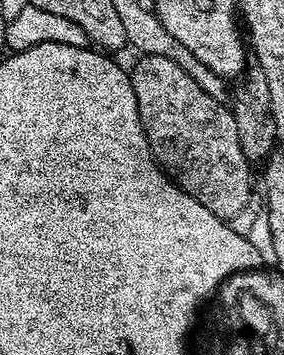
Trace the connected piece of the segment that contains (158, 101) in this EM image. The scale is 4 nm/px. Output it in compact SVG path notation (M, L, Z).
M141 55L138 60L138 63L131 67L131 78L135 89L135 101L139 105L139 117L151 153L157 158L162 171L179 189L195 197L195 201L199 201L203 209L211 209L215 217L231 220L247 205L251 194L249 187L251 163L243 155L242 146L239 145L233 112L222 100L203 93L203 89L195 85L195 80L183 69L179 69L179 65L175 65L175 61L154 55Z

